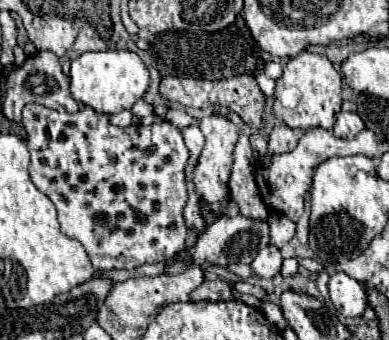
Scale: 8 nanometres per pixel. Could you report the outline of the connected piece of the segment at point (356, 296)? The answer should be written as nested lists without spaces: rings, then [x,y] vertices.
[[[335,272],[329,278],[329,298],[343,316],[361,316],[367,308],[365,288],[345,272]]]

